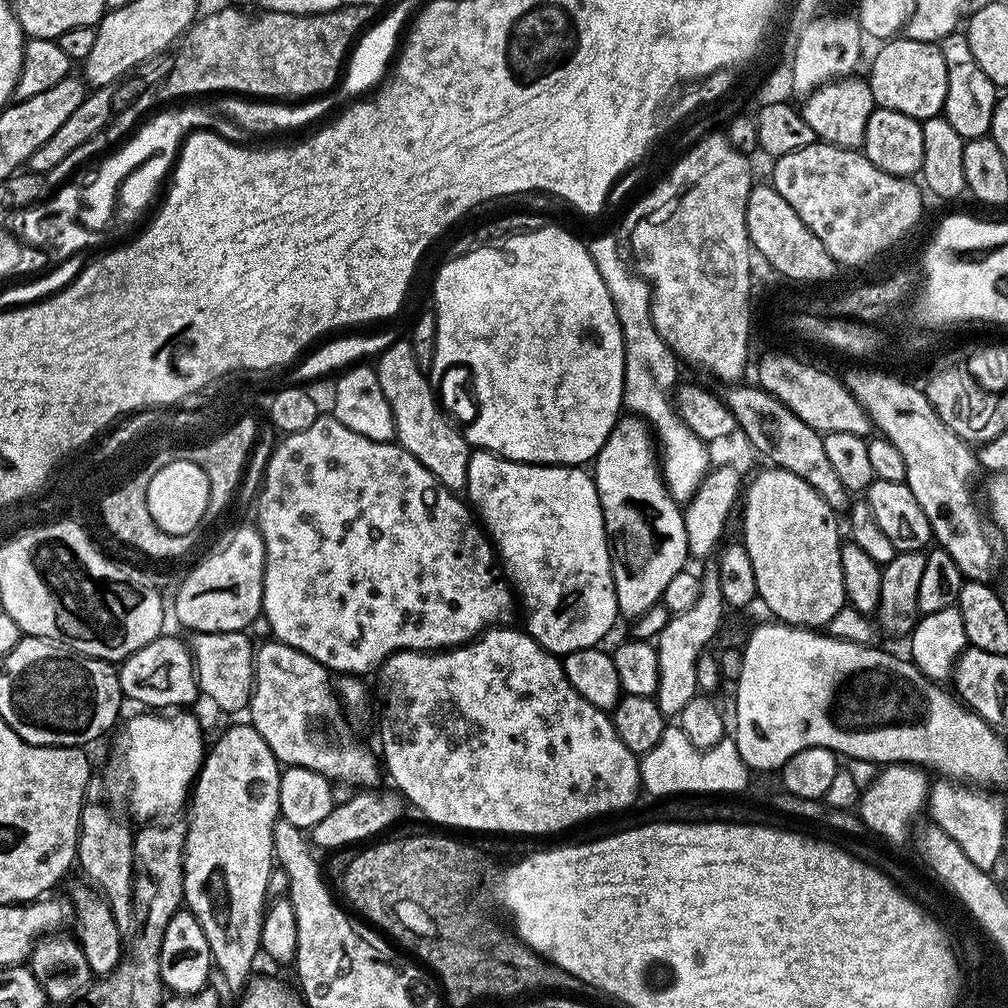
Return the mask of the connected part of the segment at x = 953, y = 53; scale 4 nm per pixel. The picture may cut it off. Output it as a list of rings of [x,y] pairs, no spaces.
[[[963,31],[950,33],[939,43],[942,58],[946,58],[946,102],[943,115],[964,136],[965,141],[977,140],[980,136],[990,133],[990,122],[994,114],[994,106],[998,99],[998,89],[990,78],[982,71],[982,66],[974,58],[970,50],[970,42]]]

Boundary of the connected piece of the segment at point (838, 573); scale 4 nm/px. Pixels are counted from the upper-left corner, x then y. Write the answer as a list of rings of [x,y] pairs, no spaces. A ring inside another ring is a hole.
[[[768,466],[752,481],[747,481],[742,496],[744,504],[744,536],[742,542],[754,567],[757,597],[775,614],[777,621],[813,630],[823,629],[846,607],[840,557],[840,524],[838,514],[820,496],[818,490],[786,469]]]

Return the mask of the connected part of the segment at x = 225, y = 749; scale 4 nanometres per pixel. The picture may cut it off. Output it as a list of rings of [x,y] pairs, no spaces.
[[[251,723],[232,724],[220,737],[216,740],[216,745],[207,749],[204,762],[200,766],[200,774],[194,781],[194,787],[190,793],[190,809],[192,808],[192,817],[186,820],[186,831],[184,833],[184,904],[187,911],[194,914],[194,918],[198,918],[198,922],[202,926],[202,930],[206,934],[206,942],[210,942],[210,954],[215,971],[220,972],[220,976],[224,979],[224,984],[233,994],[239,993],[244,985],[248,983],[253,975],[252,963],[256,960],[256,952],[261,951],[260,931],[262,930],[262,922],[266,911],[266,899],[269,897],[267,892],[267,883],[270,879],[270,872],[274,867],[274,826],[276,821],[281,819],[280,814],[280,773],[282,765],[277,760],[276,755],[270,750],[270,746],[266,746],[262,734],[258,734],[258,730],[254,730]]]

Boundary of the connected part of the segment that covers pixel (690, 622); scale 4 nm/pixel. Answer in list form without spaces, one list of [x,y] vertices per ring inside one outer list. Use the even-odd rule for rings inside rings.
[[[712,566],[700,576],[700,593],[698,602],[685,612],[675,613],[667,622],[660,635],[656,637],[656,653],[658,654],[658,690],[654,699],[658,702],[658,710],[666,718],[679,717],[682,706],[690,702],[690,698],[698,695],[698,660],[706,652],[708,643],[716,636],[720,623],[724,620],[726,605],[722,598],[719,567]]]

